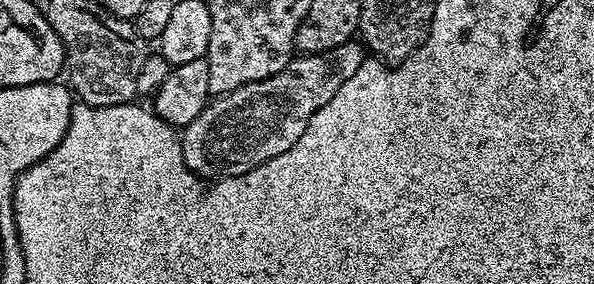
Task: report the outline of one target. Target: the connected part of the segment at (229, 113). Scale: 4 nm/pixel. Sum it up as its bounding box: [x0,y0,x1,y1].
[180,40,366,179]

